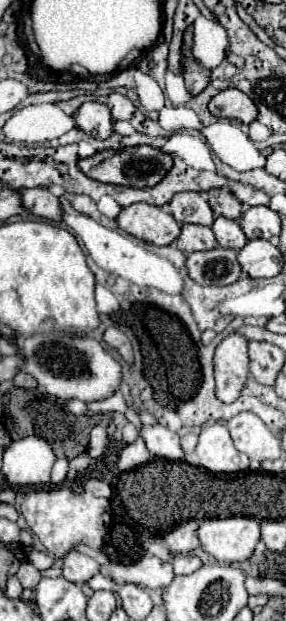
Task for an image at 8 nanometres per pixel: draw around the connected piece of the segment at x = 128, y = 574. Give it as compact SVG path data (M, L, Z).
M145 555L143 559L139 559L137 563L131 563L131 565L123 565L123 563L103 565L101 575L113 579L119 585L135 583L135 585L147 587L147 589L167 587L175 577L173 565L161 561L153 555Z

